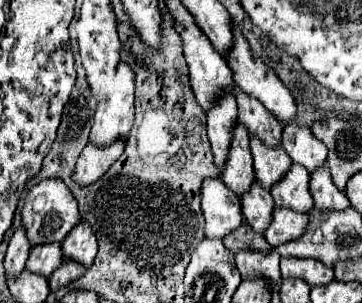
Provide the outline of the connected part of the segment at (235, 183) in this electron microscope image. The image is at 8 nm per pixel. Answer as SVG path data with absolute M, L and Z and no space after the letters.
M238 123L234 129L234 143L230 143L230 157L226 159L220 177L236 195L242 195L254 181L248 133L246 129L242 129L242 123Z

